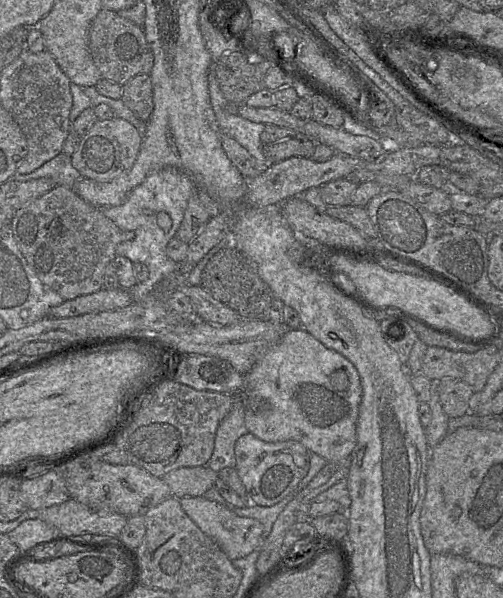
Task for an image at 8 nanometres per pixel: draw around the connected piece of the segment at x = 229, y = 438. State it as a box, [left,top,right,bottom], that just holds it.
[207,394,249,473]

